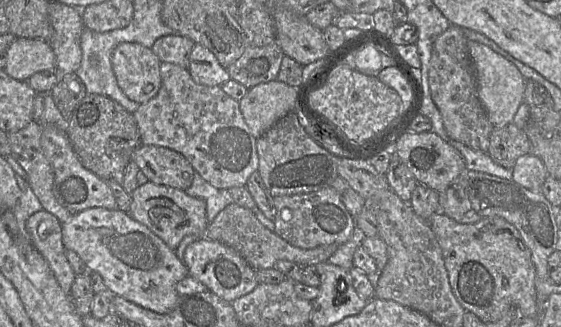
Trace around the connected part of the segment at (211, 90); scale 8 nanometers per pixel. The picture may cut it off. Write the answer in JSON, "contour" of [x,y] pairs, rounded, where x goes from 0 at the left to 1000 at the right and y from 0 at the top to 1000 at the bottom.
{"contour":[[[287,190],[287,263],[280,287],[253,315],[237,346],[250,434],[303,453],[324,471],[357,538],[389,578],[439,569],[446,535],[460,520],[462,486],[455,422],[428,339],[426,309],[405,291],[394,263],[349,254],[335,211],[301,190]]]}

